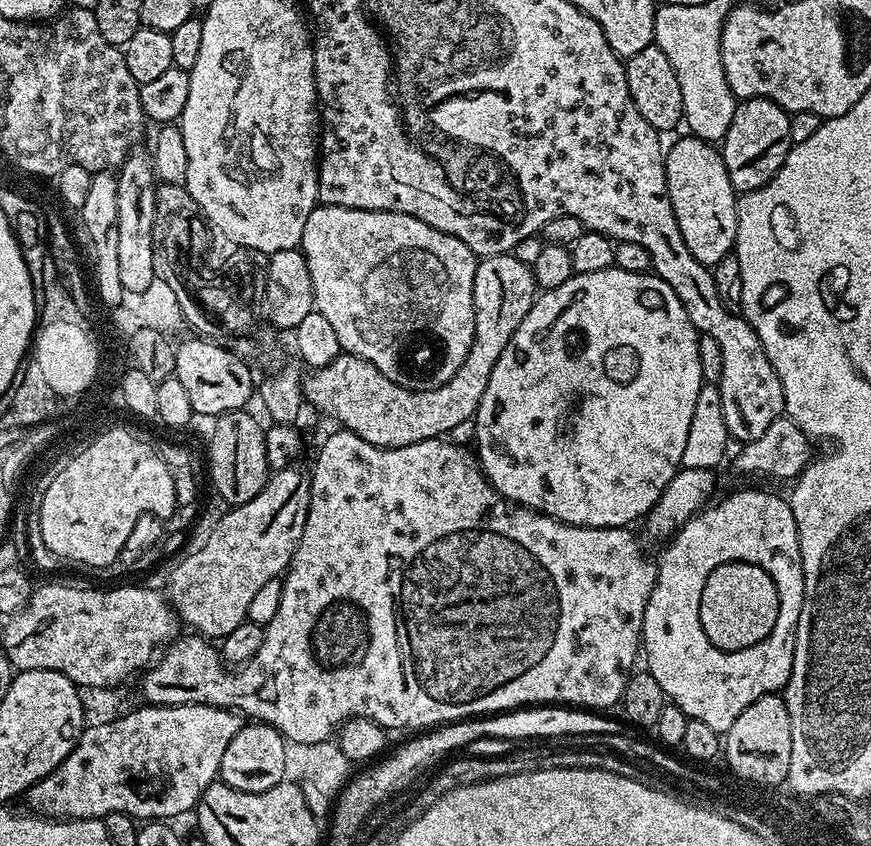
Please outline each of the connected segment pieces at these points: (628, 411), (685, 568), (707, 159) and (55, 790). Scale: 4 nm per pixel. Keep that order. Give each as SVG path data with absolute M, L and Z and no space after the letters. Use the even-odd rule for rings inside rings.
M615 266L594 270L594 274L573 274L562 286L541 291L531 310L522 318L522 326L514 330L502 358L494 362L494 374L486 382L486 394L475 414L476 439L474 455L492 488L508 502L521 504L534 512L544 512L563 524L577 524L583 528L623 528L635 525L635 520L647 517L651 508L662 498L662 490L670 486L683 462L686 438L689 437L694 404L699 390L705 385L702 362L698 362L700 336L690 322L678 294L666 286L655 274L630 274Z
M748 488L745 492L726 497L721 504L715 504L689 518L667 541L668 549L664 557L659 557L654 590L644 611L642 652L645 657L648 655L646 671L657 680L658 686L662 686L665 697L671 703L680 707L689 720L706 722L706 726L711 726L714 731L727 734L730 726L734 726L734 718L738 718L738 714L742 714L750 702L758 702L758 698L763 696L783 693L788 687L794 666L798 614L804 601L804 571L798 526L792 505L785 497L783 500L772 492ZM732 564L764 566L770 574L774 574L774 580L782 592L782 616L772 622L770 640L754 640L742 648L722 648L706 634L702 612L698 612L698 580L710 580L716 570Z
M684 134L681 140L667 145L664 153L666 186L678 230L682 230L682 242L698 262L709 266L722 262L735 249L738 214L738 193L726 174L726 162L721 149L715 143L699 140L697 136Z
M154 704L136 708L105 724L89 723L76 739L74 750L46 778L30 786L27 807L33 813L62 820L98 820L111 812L125 812L137 822L167 821L168 816L191 813L202 794L217 783L222 754L242 727L241 713L209 704Z

